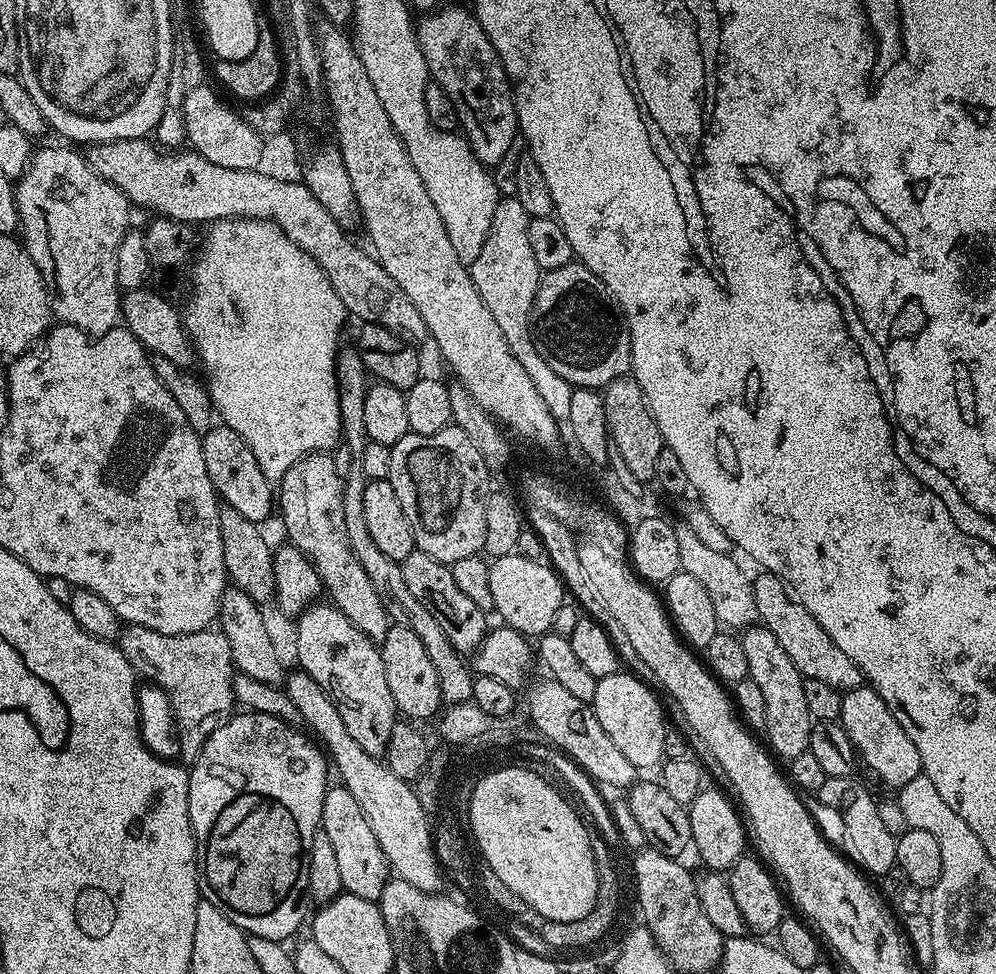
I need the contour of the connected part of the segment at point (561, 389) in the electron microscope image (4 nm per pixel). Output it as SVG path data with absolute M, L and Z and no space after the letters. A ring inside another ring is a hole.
M513 195L501 197L495 204L494 215L486 242L479 251L478 258L469 265L469 272L479 296L487 309L494 315L494 320L502 329L503 337L518 362L530 375L530 380L541 394L550 414L558 422L566 422L570 414L570 400L573 385L566 382L561 375L554 374L535 346L535 339L531 333L531 312L533 300L537 294L537 287L542 279L542 269L538 267L531 253L529 222L531 217L526 214L522 204Z

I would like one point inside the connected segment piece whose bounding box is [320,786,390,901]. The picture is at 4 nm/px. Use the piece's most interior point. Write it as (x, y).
(365, 873)

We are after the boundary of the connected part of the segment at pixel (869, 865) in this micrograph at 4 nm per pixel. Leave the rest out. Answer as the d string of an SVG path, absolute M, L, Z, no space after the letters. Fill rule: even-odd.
M852 776L825 778L818 799L824 804L833 804L840 811L840 816L844 819L844 832L848 835L848 844L852 847L851 859L865 873L873 872L873 877L878 878L896 867L896 837L892 836L890 830L886 830L886 825L880 821L877 797L872 797L856 778Z

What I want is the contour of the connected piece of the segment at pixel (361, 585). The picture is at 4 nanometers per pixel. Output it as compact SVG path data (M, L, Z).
M327 451L314 452L304 456L290 470L286 470L284 477L278 482L278 516L284 519L284 528L288 531L291 547L297 548L300 553L308 557L308 560L316 567L320 575L322 588L325 593L329 592L331 603L337 610L346 614L366 638L377 642L384 640L390 627L388 619L388 607L378 598L378 590L370 582L362 562L354 558L354 550L350 550L350 542L346 538L346 525L342 514L342 490L344 478L339 477L334 470L334 462Z

